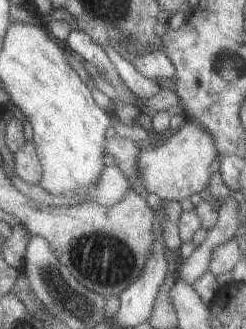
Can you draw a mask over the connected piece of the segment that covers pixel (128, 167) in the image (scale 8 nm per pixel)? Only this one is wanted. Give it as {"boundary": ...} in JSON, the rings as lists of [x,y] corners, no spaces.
{"boundary":[[[116,134],[116,136],[110,136],[110,138],[106,136],[106,140],[104,140],[102,146],[104,146],[104,152],[108,156],[112,156],[114,166],[118,166],[126,174],[126,178],[132,184],[130,188],[134,188],[138,194],[146,196],[146,192],[138,184],[138,176],[136,176],[136,156],[140,152],[138,144],[134,140],[130,140],[130,138],[122,138],[122,136]]]}

